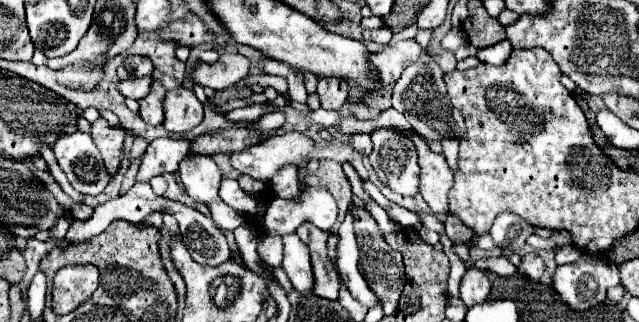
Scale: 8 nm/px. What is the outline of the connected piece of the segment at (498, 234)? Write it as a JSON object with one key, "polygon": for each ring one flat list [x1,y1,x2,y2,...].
{"polygon":[[501,212,495,218,489,234,499,246,509,248,513,246,513,242,525,242,525,238,533,234,533,226,527,224,521,216,515,216,511,212]]}

